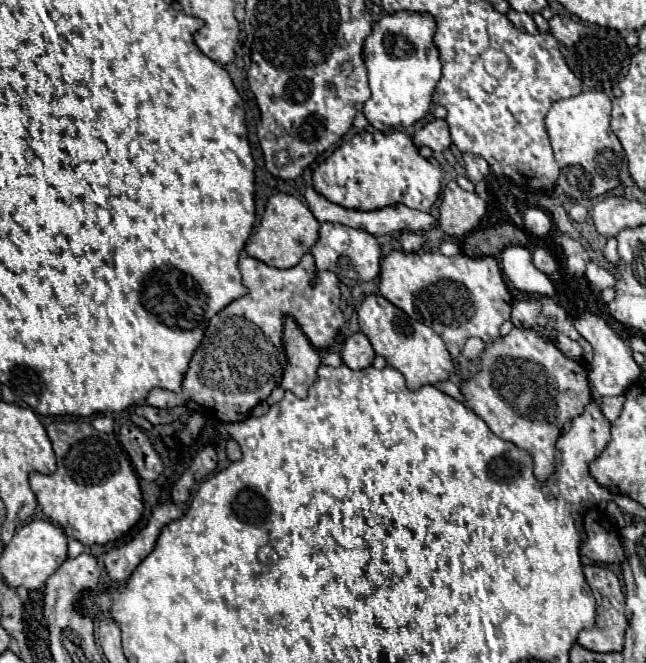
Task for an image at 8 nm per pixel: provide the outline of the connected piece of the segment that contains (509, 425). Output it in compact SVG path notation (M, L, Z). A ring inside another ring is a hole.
M513 328L505 338L489 344L479 358L479 372L471 380L461 384L461 392L467 398L467 404L479 418L487 422L493 434L507 442L513 442L533 458L533 474L539 482L547 482L555 472L555 442L561 434L563 424L581 414L591 398L585 364L563 356L557 346L545 342L543 336L539 336L531 328Z

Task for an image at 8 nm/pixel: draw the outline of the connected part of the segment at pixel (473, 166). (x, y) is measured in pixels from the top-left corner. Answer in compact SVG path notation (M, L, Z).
M465 154L463 156L465 160L465 170L467 170L467 178L471 182L481 182L485 176L489 176L489 164L481 158L481 156L475 156L475 154Z

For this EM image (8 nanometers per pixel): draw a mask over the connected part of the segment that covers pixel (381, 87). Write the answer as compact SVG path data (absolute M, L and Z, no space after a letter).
M419 12L385 14L373 22L371 34L363 42L363 60L369 72L371 98L365 102L363 114L377 130L387 126L411 126L419 122L431 106L431 94L441 78L441 56L433 42L435 20Z

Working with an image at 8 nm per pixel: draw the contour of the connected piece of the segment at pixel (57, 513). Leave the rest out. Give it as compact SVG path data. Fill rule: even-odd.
M55 420L47 426L47 436L57 456L57 470L53 474L41 474L41 472L29 474L31 490L37 496L43 514L51 522L63 526L69 538L75 538L83 544L107 544L121 538L125 532L129 532L143 514L143 500L141 500L141 490L133 466L125 450L115 440L115 436L97 432L91 424L83 420L75 420L75 422Z

